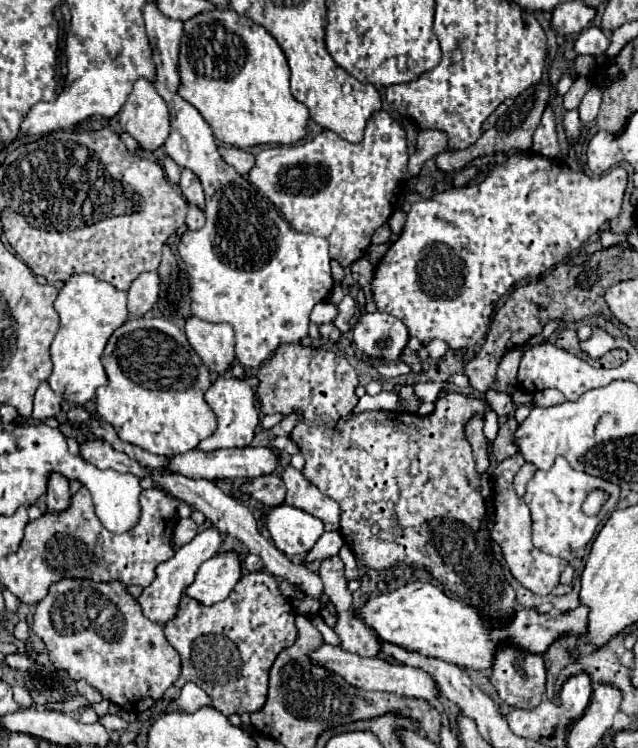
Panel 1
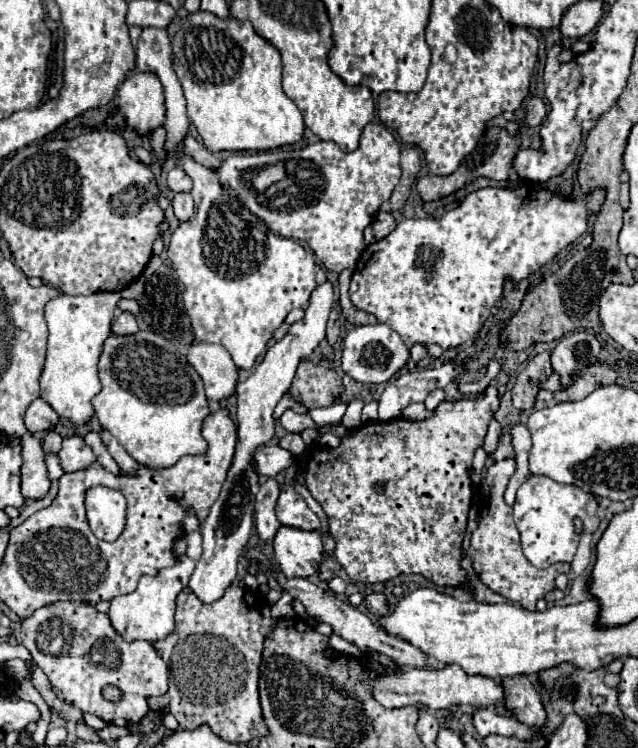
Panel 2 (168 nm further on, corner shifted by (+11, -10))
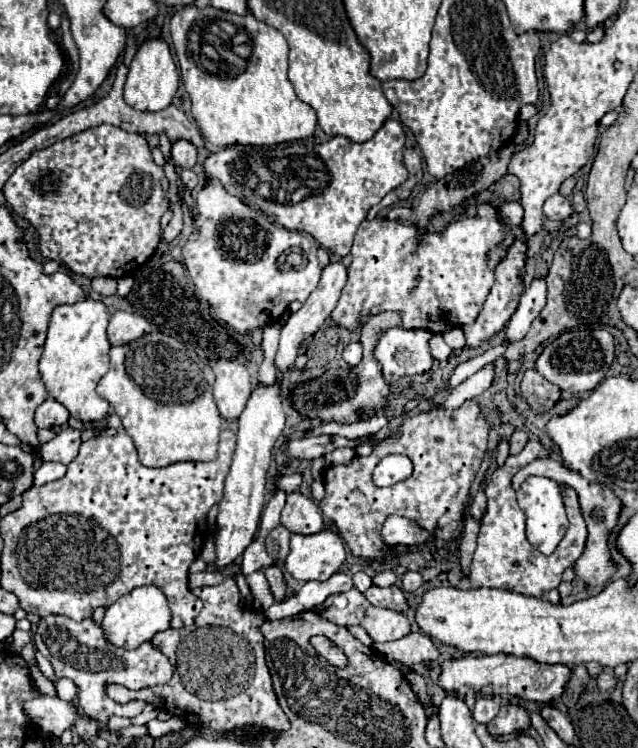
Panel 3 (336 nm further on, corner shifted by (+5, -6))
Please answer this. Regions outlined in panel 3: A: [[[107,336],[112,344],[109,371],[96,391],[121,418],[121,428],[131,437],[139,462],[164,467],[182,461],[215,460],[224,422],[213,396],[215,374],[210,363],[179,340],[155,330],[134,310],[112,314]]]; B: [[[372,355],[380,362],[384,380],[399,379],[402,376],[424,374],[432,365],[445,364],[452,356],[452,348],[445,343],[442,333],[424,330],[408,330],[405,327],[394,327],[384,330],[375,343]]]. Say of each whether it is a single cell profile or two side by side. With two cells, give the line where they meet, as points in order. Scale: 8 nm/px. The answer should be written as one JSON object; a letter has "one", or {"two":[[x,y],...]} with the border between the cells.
{"A":{"two":[[153,329],[126,343],[112,346]]},"B":{"two":[[434,333],[428,340],[428,346],[430,355],[435,362]]}}

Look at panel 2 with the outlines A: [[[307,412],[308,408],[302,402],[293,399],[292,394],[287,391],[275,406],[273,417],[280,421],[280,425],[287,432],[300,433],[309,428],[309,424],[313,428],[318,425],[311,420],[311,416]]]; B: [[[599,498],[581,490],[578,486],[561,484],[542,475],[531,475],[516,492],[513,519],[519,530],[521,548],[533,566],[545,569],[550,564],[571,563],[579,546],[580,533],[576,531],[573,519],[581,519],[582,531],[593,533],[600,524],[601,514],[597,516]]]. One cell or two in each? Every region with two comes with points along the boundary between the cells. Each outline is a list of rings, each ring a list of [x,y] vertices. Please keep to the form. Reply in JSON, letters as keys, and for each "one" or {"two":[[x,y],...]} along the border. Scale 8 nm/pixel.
{"A":{"two":[[306,413],[297,413],[290,408],[278,419]]},"B":"one"}

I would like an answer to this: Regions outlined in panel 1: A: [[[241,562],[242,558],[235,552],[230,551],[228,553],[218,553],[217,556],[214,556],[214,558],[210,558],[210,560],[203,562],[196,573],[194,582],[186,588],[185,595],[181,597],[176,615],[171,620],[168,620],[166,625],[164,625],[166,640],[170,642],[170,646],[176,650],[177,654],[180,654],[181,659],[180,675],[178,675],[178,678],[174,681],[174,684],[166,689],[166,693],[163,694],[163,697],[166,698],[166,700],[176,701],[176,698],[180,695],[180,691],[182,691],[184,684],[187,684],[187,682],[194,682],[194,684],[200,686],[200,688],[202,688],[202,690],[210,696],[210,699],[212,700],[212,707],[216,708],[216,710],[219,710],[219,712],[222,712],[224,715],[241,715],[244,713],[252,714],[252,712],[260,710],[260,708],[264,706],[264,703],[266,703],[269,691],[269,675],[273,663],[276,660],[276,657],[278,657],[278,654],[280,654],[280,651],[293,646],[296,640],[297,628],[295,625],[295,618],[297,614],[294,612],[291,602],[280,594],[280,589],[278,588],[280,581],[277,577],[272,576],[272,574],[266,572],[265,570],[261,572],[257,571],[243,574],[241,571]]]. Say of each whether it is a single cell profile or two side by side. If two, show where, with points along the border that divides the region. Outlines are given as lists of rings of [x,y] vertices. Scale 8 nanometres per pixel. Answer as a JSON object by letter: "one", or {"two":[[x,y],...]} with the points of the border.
{"A":{"two":[[243,574],[224,599],[211,605],[203,605],[192,597],[185,595]]}}

